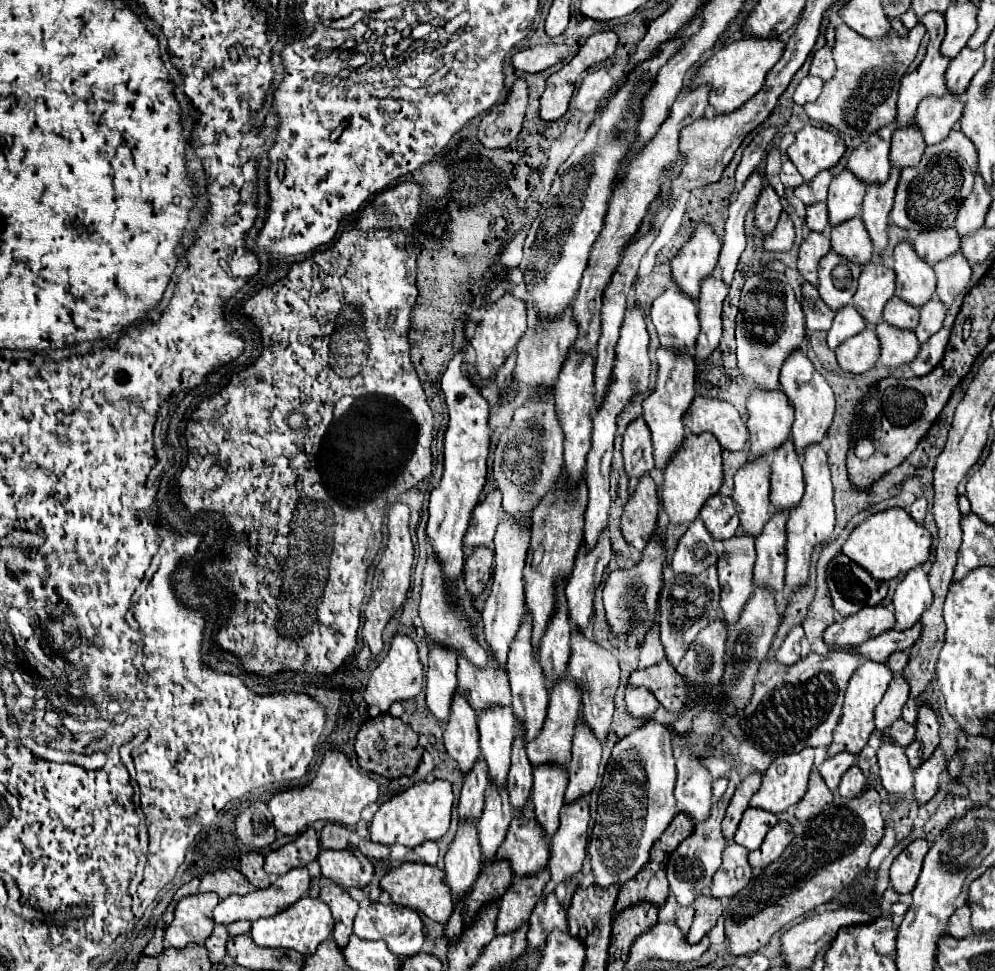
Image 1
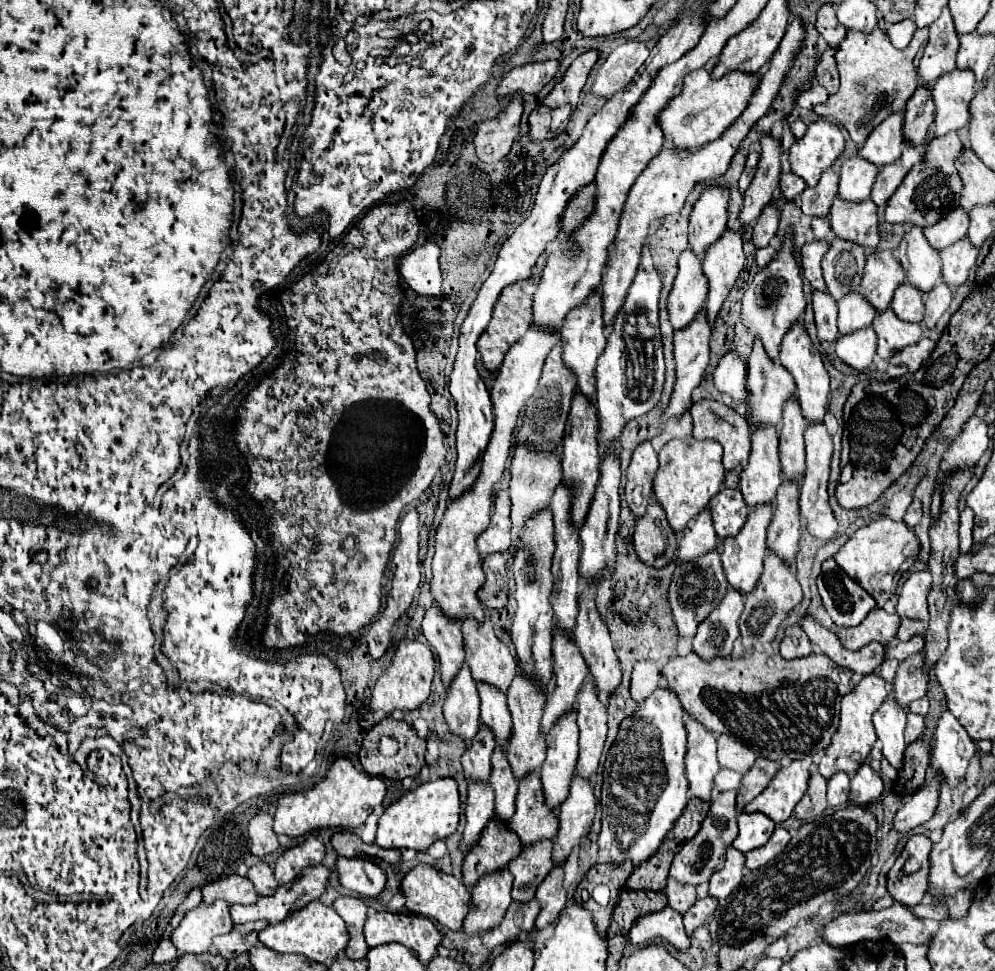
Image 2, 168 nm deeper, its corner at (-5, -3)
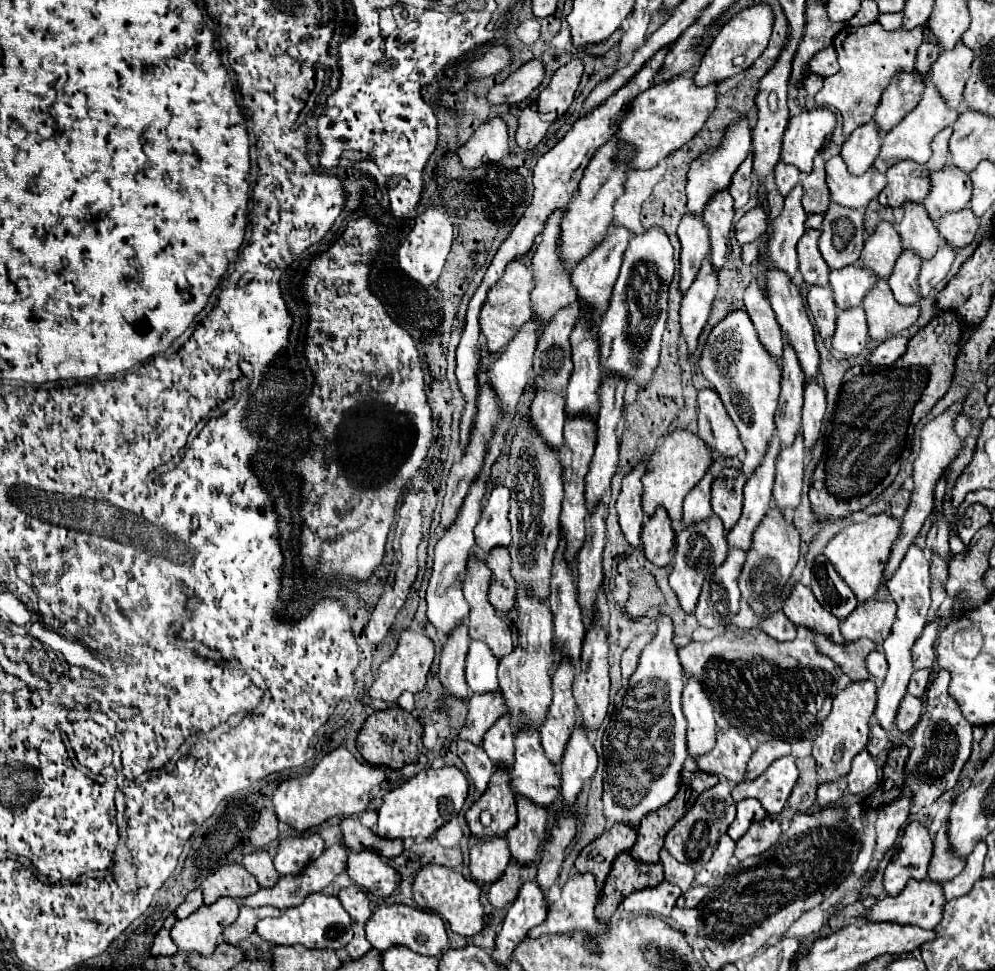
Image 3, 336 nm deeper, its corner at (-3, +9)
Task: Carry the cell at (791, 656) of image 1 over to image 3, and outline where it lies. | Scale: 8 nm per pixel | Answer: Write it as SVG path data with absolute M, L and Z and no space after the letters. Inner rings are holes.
M777 610L777 612L769 614L767 618L763 618L763 620L759 622L759 628L761 628L763 632L767 632L771 638L779 640L779 642L793 640L795 634L797 634L797 632L795 632L795 626L789 622L787 616L781 614L781 610Z

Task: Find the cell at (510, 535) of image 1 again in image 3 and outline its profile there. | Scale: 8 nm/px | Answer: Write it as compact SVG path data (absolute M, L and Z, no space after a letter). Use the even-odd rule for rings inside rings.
M537 390L529 408L529 418L537 432L555 448L563 446L563 422L565 422L565 396L553 390Z

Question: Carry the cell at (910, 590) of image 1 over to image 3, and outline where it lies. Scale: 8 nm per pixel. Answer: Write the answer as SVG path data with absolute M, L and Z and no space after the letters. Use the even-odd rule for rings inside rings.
M911 544L907 554L905 554L905 558L903 558L903 562L899 564L897 572L887 582L889 594L891 594L893 602L897 604L897 620L893 624L893 632L883 642L883 654L887 658L889 670L887 670L887 678L885 678L883 686L877 690L877 706L875 706L875 718L877 718L877 722L885 730L889 730L893 726L895 712L897 712L899 702L903 700L903 696L907 692L907 684L909 684L909 678L913 674L911 646L915 644L915 640L919 638L919 634L923 632L923 628L927 624L927 612L929 612L929 606L931 606L929 578L931 578L931 574L929 574L929 560L925 558L921 548Z

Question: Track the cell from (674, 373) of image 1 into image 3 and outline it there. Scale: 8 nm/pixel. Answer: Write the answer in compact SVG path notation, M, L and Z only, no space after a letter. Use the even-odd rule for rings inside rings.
M705 258L695 282L681 302L681 334L685 336L689 350L697 348L697 338L709 318L717 286L717 270L711 266L711 260Z

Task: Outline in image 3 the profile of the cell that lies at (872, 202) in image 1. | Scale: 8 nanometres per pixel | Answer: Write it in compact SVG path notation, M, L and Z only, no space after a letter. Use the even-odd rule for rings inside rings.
M927 86L923 92L923 98L919 100L919 106L915 106L915 110L911 110L907 114L907 118L903 118L903 122L899 122L899 126L891 128L891 132L885 134L883 138L883 148L875 160L875 168L881 172L887 172L889 166L901 162L901 160L915 160L919 164L925 164L931 156L931 140L937 132L941 132L943 128L951 126L955 122L955 118L959 116L959 110L951 110L945 102L943 96L939 94L939 90L935 90L935 86Z

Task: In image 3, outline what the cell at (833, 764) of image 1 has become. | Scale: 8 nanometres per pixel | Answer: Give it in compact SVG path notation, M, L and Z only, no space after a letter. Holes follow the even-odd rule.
M839 778L837 782L825 782L825 784L819 784L815 802L817 802L817 806L825 808L825 806L841 800L845 792L847 792L847 780L845 778Z

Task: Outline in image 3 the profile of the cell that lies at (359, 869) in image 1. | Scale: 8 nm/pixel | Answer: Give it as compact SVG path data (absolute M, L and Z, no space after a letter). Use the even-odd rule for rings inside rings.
M371 850L349 854L347 874L357 886L369 894L375 894L377 898L389 898L401 882L399 872L395 872L387 860Z

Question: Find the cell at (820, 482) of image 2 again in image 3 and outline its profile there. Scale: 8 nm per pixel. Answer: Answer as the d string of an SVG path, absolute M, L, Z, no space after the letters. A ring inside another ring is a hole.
M819 374L811 380L805 382L805 404L803 404L803 436L805 436L805 446L811 452L821 426L823 426L823 416L825 416L825 388L819 384Z

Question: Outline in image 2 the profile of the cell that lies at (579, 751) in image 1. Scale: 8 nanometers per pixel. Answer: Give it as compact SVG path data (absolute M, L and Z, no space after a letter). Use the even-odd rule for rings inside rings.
M585 682L581 694L577 694L577 726L581 732L577 774L581 778L591 778L597 772L607 736L607 708L591 682Z

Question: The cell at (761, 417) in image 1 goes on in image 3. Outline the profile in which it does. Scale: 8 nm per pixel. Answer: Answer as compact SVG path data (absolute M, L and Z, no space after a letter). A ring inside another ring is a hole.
M753 278L751 284L745 288L743 302L745 302L745 308L747 308L753 324L755 324L761 344L779 360L783 354L783 336L781 336L779 324L775 320L775 312L771 310L771 304L765 298L763 288L759 286L757 278Z

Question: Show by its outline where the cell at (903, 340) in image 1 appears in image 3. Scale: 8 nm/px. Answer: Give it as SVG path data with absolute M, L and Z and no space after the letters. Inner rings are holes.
M877 280L867 298L863 298L861 306L867 314L869 336L879 342L909 328L919 316L917 304L903 306L893 298L887 280Z

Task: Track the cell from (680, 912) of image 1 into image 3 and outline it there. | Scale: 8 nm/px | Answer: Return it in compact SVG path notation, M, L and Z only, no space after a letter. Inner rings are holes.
M667 848L661 850L661 862L663 862L663 868L665 868L665 880L677 884L683 892L687 892L691 888L691 882L693 882L693 876L695 876L693 868L671 858Z

